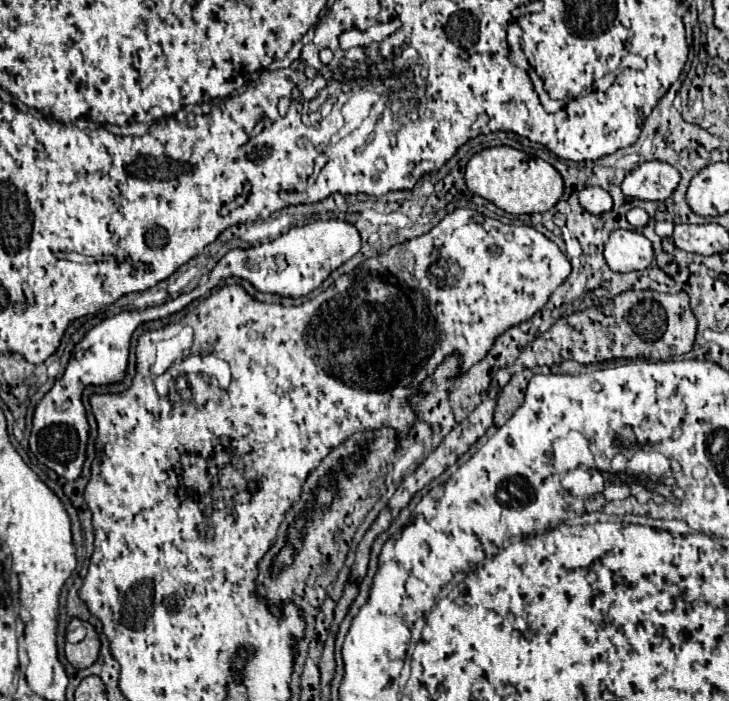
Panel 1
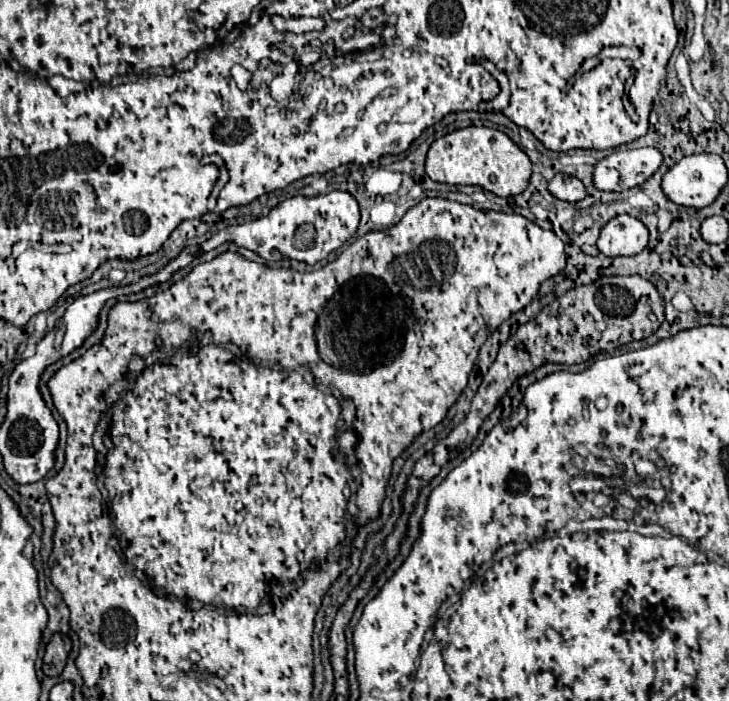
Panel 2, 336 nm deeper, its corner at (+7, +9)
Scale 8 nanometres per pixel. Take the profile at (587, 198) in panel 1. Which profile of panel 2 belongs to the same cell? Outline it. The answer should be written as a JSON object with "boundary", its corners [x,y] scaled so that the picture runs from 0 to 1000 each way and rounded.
{"boundary":[[[764,247],[756,258],[753,258],[753,275],[770,287],[781,287],[781,290],[791,290],[797,284],[802,284],[802,267],[791,252],[783,250],[772,250]]]}

